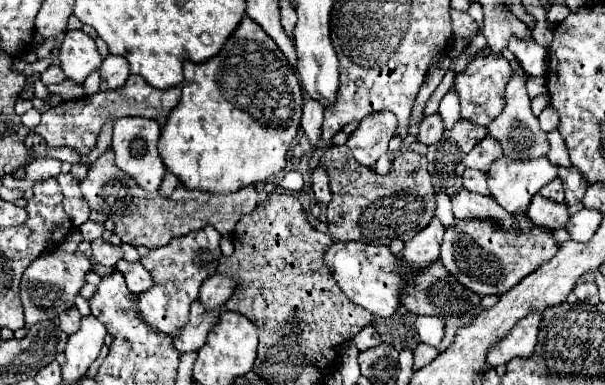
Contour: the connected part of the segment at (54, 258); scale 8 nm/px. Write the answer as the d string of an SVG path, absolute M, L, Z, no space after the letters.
M64 249L56 251L46 251L42 253L30 269L22 275L20 281L20 297L24 303L24 315L26 315L26 325L34 325L44 319L54 319L66 309L74 307L74 299L84 287L84 277L86 273L92 271L92 261L84 253L66 253Z

